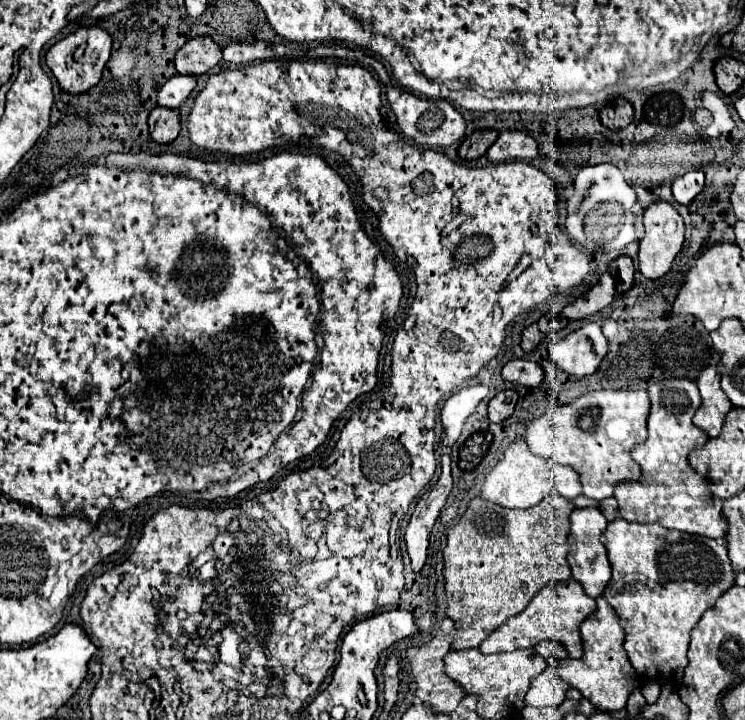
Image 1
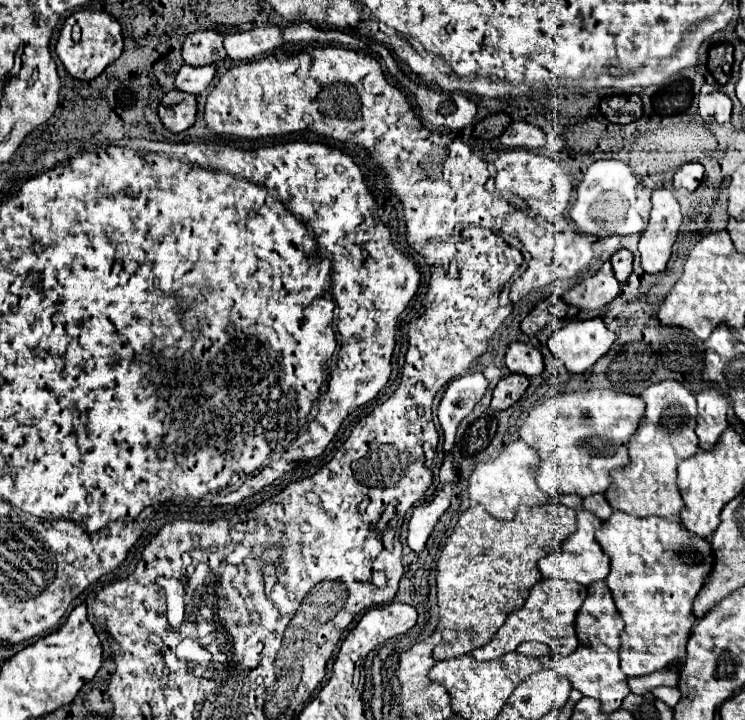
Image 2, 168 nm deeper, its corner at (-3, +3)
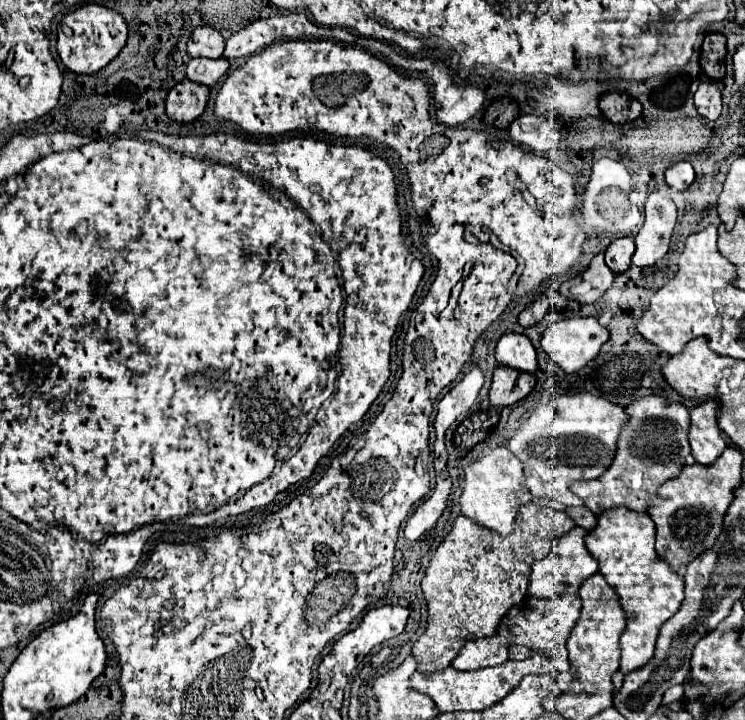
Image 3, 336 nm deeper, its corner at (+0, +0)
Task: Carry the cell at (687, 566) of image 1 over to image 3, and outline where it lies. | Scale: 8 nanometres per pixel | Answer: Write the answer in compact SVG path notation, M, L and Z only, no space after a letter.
M611 507L611 511L603 511L597 517L595 529L591 529L585 537L585 547L599 563L599 573L615 587L621 607L627 615L627 629L621 635L621 673L631 673L643 667L655 651L655 639L659 635L661 625L677 613L683 601L683 577L673 573L665 561L661 561L655 553L655 523L647 513L635 513L627 507Z

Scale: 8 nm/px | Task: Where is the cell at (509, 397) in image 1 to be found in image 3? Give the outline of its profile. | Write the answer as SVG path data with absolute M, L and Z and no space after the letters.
M497 365L493 373L493 385L489 391L489 399L493 405L503 405L503 407L515 405L517 401L525 399L533 391L535 383L537 383L535 375L517 371L513 367Z

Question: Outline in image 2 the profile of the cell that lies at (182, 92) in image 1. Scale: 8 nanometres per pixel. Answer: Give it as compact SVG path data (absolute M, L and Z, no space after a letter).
M184 64L180 68L180 72L176 74L176 80L174 80L174 88L180 90L180 92L188 92L188 94L194 94L198 96L214 78L214 66L208 64L208 66L188 66Z

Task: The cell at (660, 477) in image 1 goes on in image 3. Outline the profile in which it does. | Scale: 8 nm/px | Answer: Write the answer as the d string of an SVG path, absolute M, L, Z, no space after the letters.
M649 395L627 405L625 413L629 415L629 421L621 429L617 439L617 455L609 465L609 471L597 479L573 483L573 487L569 487L595 515L617 505L639 513L645 511L649 501L657 495L657 489L667 479L673 479L681 473L687 463L687 455L691 453L687 443L689 411L681 403L669 403L659 395Z

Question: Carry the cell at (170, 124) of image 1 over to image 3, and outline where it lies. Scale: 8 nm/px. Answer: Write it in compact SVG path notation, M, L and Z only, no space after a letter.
M183 79L177 83L167 97L167 115L179 123L195 121L209 101L209 87Z

